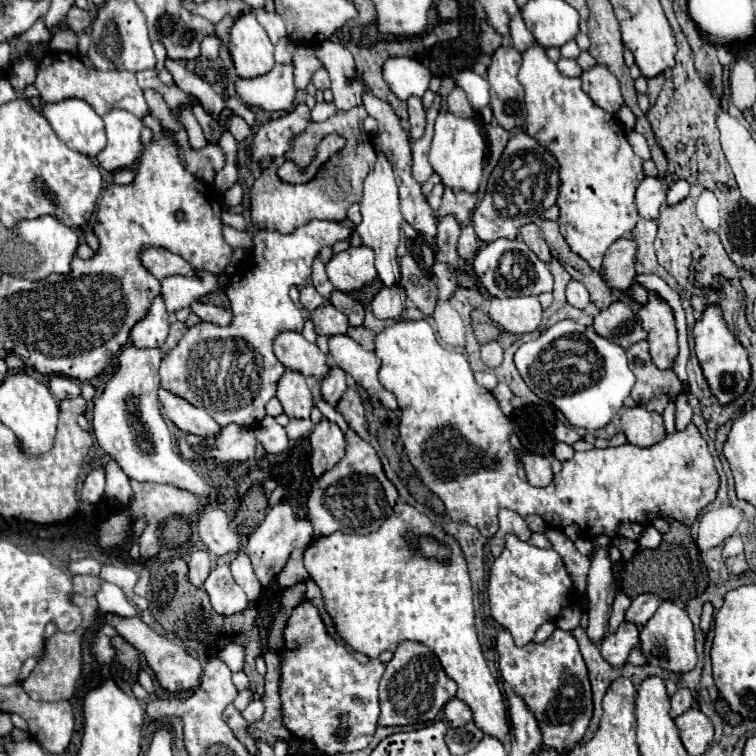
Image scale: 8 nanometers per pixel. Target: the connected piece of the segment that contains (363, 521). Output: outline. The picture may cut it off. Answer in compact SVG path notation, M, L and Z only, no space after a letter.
M349 430L345 438L345 458L315 482L307 500L307 518L313 524L313 538L329 536L333 532L371 534L379 530L387 516L391 516L397 500L397 488L385 476L381 460L373 446L363 442L353 430Z

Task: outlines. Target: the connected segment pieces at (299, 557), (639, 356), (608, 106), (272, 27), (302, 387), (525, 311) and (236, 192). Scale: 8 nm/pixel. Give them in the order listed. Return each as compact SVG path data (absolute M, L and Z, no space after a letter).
M295 550L289 558L289 562L285 564L285 568L281 570L281 574L277 576L277 584L281 588L289 588L293 584L305 582L309 580L307 572L305 572L305 564L303 564L303 550Z
M637 342L627 348L629 368L637 376L637 382L631 390L631 398L637 406L643 406L651 412L663 412L663 408L675 400L681 390L681 382L677 380L673 370L657 370L649 356L649 344Z
M603 64L593 66L591 70L585 70L581 74L583 80L583 90L589 94L589 98L601 106L603 110L615 114L621 104L621 90L619 90L619 80L615 80L615 76L611 76L609 68Z
M257 8L257 10L253 10L253 14L261 22L261 26L267 30L267 34L269 34L273 44L277 44L281 38L287 36L285 22L283 22L283 18L277 12L267 12L265 8Z
M285 370L277 386L277 398L289 418L309 418L313 408L313 396L307 386L307 376L295 370Z
M535 296L523 298L493 298L489 316L511 334L527 334L539 328L543 308Z
M239 184L231 186L231 188L225 192L223 200L225 200L225 206L227 206L227 208L241 204L243 200L243 190L241 190L241 186L239 186Z

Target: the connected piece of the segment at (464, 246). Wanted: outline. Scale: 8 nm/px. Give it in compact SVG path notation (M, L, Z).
M463 226L461 228L461 236L459 236L459 244L457 244L457 250L459 250L459 256L463 260L473 260L473 256L477 254L481 242L473 230L473 226Z

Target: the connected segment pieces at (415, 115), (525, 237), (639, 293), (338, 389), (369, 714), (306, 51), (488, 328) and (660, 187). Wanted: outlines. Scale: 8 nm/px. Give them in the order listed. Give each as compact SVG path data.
M411 96L407 100L409 104L409 124L411 124L411 140L417 140L423 136L425 132L425 108L421 98Z
M525 224L525 226L519 230L517 240L525 242L525 244L537 254L539 260L543 260L543 262L549 262L549 260L551 260L551 252L549 252L549 248L547 248L547 242L541 238L539 228L537 228L535 224Z
M633 284L631 290L627 290L627 296L631 300L635 300L637 304L647 304L647 296L651 296L651 290L647 290L645 286L641 284Z
M341 370L341 378L325 378L325 380L321 382L323 400L325 400L325 402L329 402L331 406L335 406L335 404L339 402L339 398L343 396L345 388L347 388L345 380L347 380L347 374L345 374L343 370Z
M311 602L299 604L285 628L285 648L281 650L281 702L283 724L299 738L311 740L327 754L363 750L379 718L377 688L385 672L381 660L359 664L343 644L335 642L323 626Z
M299 46L295 50L295 56L293 56L293 64L295 64L295 86L297 88L305 88L313 76L313 72L317 72L319 68L323 68L321 60L315 56L313 48L305 48L305 46Z
M475 310L471 312L471 326L473 326L473 332L475 332L475 338L479 344L485 344L485 342L491 342L491 340L497 340L499 338L499 328L493 324L493 320L481 312L481 310Z
M645 176L645 180L637 186L637 194L635 194L635 204L637 204L639 216L647 218L647 220L657 220L665 198L667 198L665 184L659 178Z

